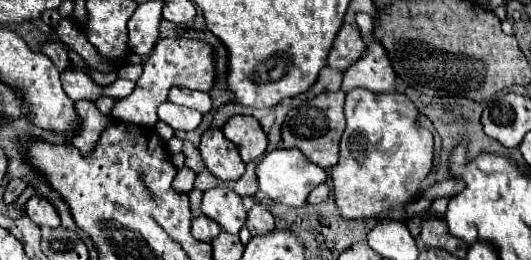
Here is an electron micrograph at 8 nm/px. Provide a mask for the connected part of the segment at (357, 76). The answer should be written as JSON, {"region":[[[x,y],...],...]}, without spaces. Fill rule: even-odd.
{"region":[[[371,41],[361,59],[357,59],[345,73],[341,89],[347,93],[355,87],[365,87],[369,91],[395,91],[395,71],[381,43]]]}

